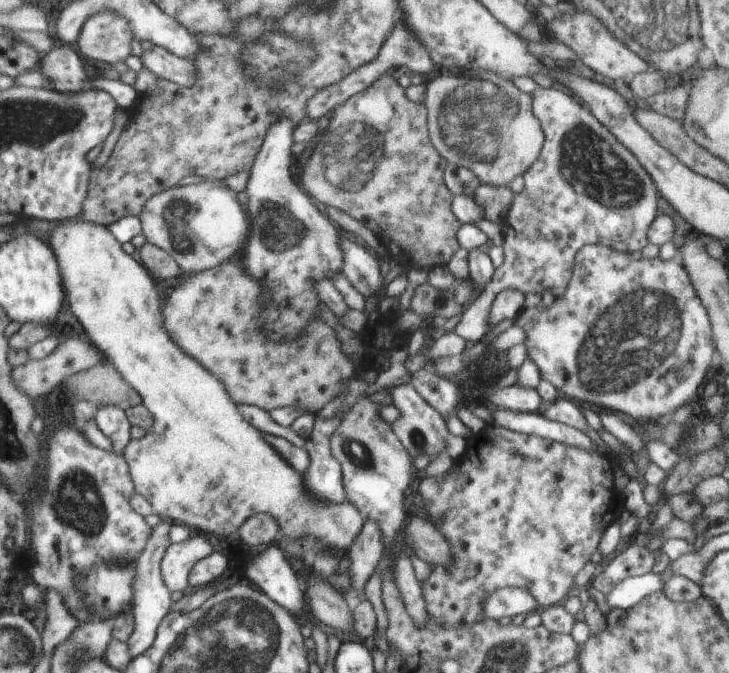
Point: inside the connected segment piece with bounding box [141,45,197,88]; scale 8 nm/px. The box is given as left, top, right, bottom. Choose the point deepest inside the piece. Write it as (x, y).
(165, 64)

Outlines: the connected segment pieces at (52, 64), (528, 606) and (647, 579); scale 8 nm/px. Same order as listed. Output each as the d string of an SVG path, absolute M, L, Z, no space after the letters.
M60 44L53 52L44 54L40 69L51 84L46 88L59 92L78 92L93 90L93 79L83 66L77 46Z
M519 587L494 589L489 597L483 600L483 615L487 620L497 621L499 618L510 618L535 610L538 600L529 591Z
M651 571L641 576L635 576L635 578L625 578L605 595L605 602L610 609L626 611L632 606L636 606L639 600L645 596L661 592L663 584L659 573Z

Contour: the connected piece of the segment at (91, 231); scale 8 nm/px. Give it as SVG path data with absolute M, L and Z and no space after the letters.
M86 219L80 220L79 222L71 222L67 221L65 223L58 224L56 226L53 226L51 230L48 232L50 237L50 244L51 248L53 249L53 254L58 254L59 257L59 266L61 266L61 274L63 274L63 282L66 282L66 289L67 289L67 300L69 302L69 307L71 306L71 310L75 312L75 316L79 318L79 324L81 324L81 328L86 332L90 340L105 354L105 359L109 360L119 372L123 375L123 378L141 394L143 399L143 404L149 408L149 412L155 416L155 426L153 426L153 430L149 430L148 433L144 437L141 437L140 439L133 438L131 441L131 444L127 446L127 450L125 450L124 457L127 459L127 462L130 463L130 471L131 476L134 478L134 485L135 490L140 495L143 495L148 501L150 501L151 506L153 507L153 510L155 513L157 513L159 516L164 517L165 519L169 519L173 523L183 524L187 527L195 530L201 530L201 532L209 532L209 534L220 534L221 536L231 536L231 534L234 534L235 537L239 533L239 530L241 526L243 526L244 522L247 522L253 514L259 514L263 512L263 514L273 514L273 518L279 522L279 528L280 533L283 534L284 538L319 538L319 542L323 542L323 546L327 546L327 550L341 550L341 548L345 548L346 546L349 546L351 542L354 541L354 538L358 536L358 533L362 530L362 525L365 524L365 517L363 514L349 501L345 500L343 502L339 502L339 504L335 504L335 502L319 502L318 499L313 498L311 496L310 491L307 490L306 485L306 477L303 473L297 472L289 462L285 462L285 458L281 458L281 454L278 453L278 450L275 450L274 446L271 446L270 442L267 442L266 435L262 433L262 430L259 430L259 428L255 428L243 414L241 414L241 410L237 408L238 404L235 404L233 400L231 400L231 393L226 389L225 384L221 382L218 378L215 378L214 374L211 374L211 371L208 371L206 367L202 365L202 363L197 362L197 360L194 360L191 358L191 355L188 355L186 351L182 349L174 341L174 339L171 338L171 335L169 334L168 328L166 327L166 319L164 318L163 314L163 306L161 306L161 298L159 298L159 290L155 288L155 280L153 280L153 275L150 273L150 271L147 270L147 268L143 265L143 263L140 261L139 258L134 257L133 255L130 255L124 248L123 244L119 242L119 240L116 238L116 236L113 234L113 232L109 232L107 226L103 224L94 224L93 222L89 222Z

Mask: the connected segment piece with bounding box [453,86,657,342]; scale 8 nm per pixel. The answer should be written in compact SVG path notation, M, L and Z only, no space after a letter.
M537 87L532 91L535 94L535 114L539 114L539 122L543 122L545 141L542 145L543 154L539 153L537 160L522 174L523 189L513 193L513 200L506 212L507 224L529 242L537 242L537 252L547 256L547 260L535 260L531 264L519 264L515 260L513 266L501 264L495 268L494 277L487 286L481 290L475 300L463 308L459 321L454 327L455 334L465 341L478 341L489 329L489 310L491 303L498 292L507 289L517 289L524 295L531 292L541 294L549 290L554 297L566 292L573 270L574 256L582 246L601 244L611 247L620 253L640 252L647 242L647 229L657 210L657 190L647 176L648 171L639 166L638 160L631 156L631 152L623 148L618 141L605 128L599 124L585 108L581 108L571 96L555 90L555 87Z

